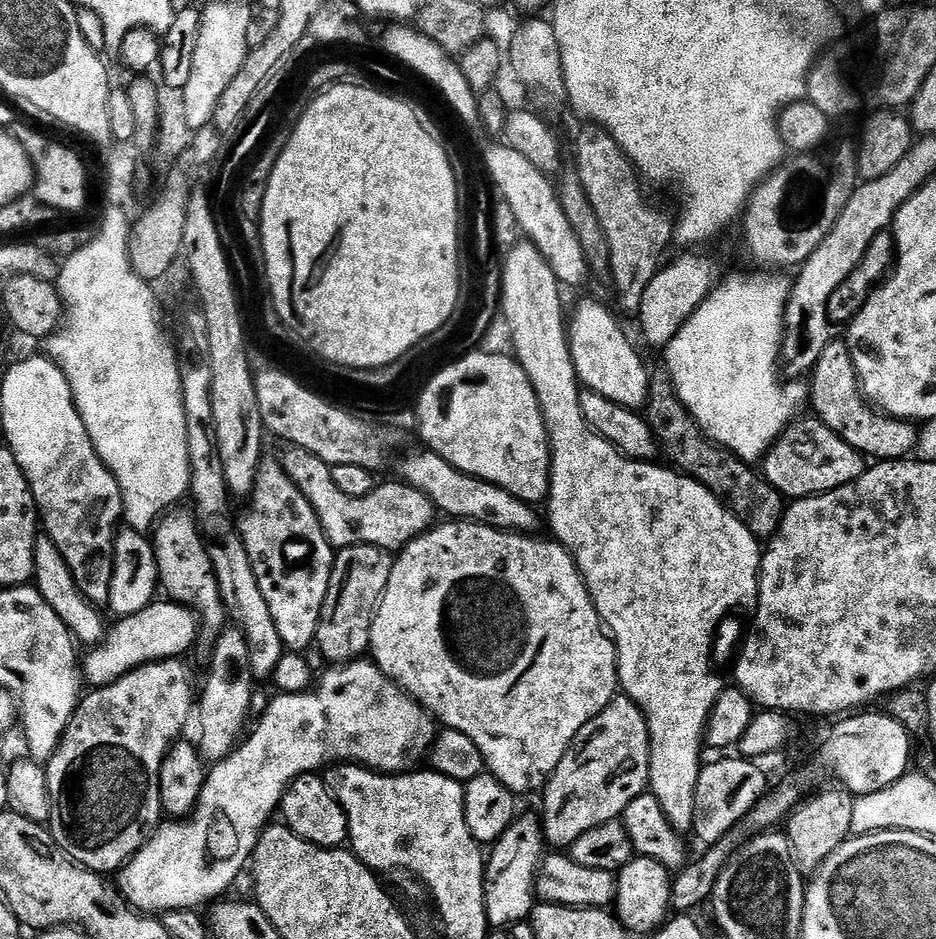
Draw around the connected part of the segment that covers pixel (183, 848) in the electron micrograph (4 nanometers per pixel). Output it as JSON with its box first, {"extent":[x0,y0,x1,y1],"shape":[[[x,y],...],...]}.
{"extent":[118,658,438,914],"shape":[[[361,658],[339,666],[332,666],[327,669],[329,672],[319,680],[311,690],[306,692],[290,692],[287,694],[273,695],[273,700],[269,702],[268,709],[264,712],[264,717],[260,720],[260,725],[251,732],[250,735],[237,747],[236,751],[227,759],[220,761],[219,764],[213,765],[207,773],[204,789],[200,795],[200,801],[197,804],[195,812],[190,819],[185,822],[164,822],[157,828],[156,833],[146,841],[144,848],[138,855],[132,857],[118,873],[118,887],[128,903],[133,908],[145,914],[163,914],[170,911],[182,911],[184,909],[199,909],[199,904],[205,906],[211,905],[213,902],[219,901],[225,895],[224,891],[235,882],[240,876],[240,871],[249,867],[252,851],[256,848],[256,843],[260,837],[260,833],[268,827],[273,819],[272,811],[281,807],[284,799],[284,792],[292,781],[298,779],[299,776],[307,776],[316,774],[321,771],[329,762],[347,762],[349,764],[358,764],[365,768],[371,768],[375,771],[385,774],[407,774],[415,772],[421,767],[420,764],[429,759],[433,750],[433,745],[438,737],[438,724],[430,715],[427,708],[415,700],[413,696],[409,696],[403,688],[399,688],[395,682],[386,674],[382,674],[380,667],[371,659]]]}

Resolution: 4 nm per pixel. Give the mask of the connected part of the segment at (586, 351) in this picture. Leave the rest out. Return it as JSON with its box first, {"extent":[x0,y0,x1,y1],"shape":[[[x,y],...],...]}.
{"extent":[568,300,649,410],"shape":[[[588,300],[570,316],[568,345],[572,347],[572,361],[576,375],[587,391],[597,392],[622,406],[640,410],[648,403],[649,369],[644,369],[634,345],[628,341],[620,324],[596,300]]]}

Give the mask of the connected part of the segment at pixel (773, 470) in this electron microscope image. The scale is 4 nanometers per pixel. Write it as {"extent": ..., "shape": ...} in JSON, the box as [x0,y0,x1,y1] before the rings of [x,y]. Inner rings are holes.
{"extent":[762,420,866,498],"shape":[[[798,420],[785,428],[762,461],[764,479],[782,495],[786,498],[820,496],[838,486],[854,482],[865,472],[866,458],[857,448],[850,446],[850,442],[834,434],[834,430],[826,427],[821,420]]]}

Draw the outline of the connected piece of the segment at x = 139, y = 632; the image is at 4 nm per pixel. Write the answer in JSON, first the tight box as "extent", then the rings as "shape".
{"extent":[86,602,201,689],"shape":[[[153,602],[134,616],[117,619],[116,625],[107,629],[106,642],[89,651],[92,653],[88,656],[88,668],[86,664],[86,680],[92,683],[93,689],[104,688],[144,664],[183,657],[183,652],[195,646],[201,624],[197,613],[191,607],[175,602],[160,603]]]}

